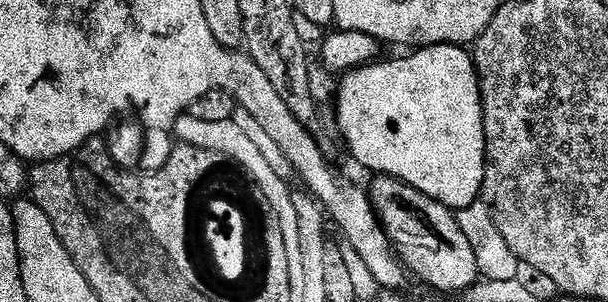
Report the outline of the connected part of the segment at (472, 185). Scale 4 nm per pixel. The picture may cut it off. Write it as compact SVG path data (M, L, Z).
M439 43L435 47L420 47L412 50L404 59L391 59L388 63L376 61L367 66L348 71L342 76L343 84L339 87L339 129L343 139L351 150L351 155L367 171L376 171L374 174L389 179L399 179L413 189L417 189L425 197L437 201L441 205L450 207L459 212L469 205L480 202L483 193L483 178L487 168L487 142L483 128L483 94L479 91L479 75L475 72L475 60L470 50L453 43Z

